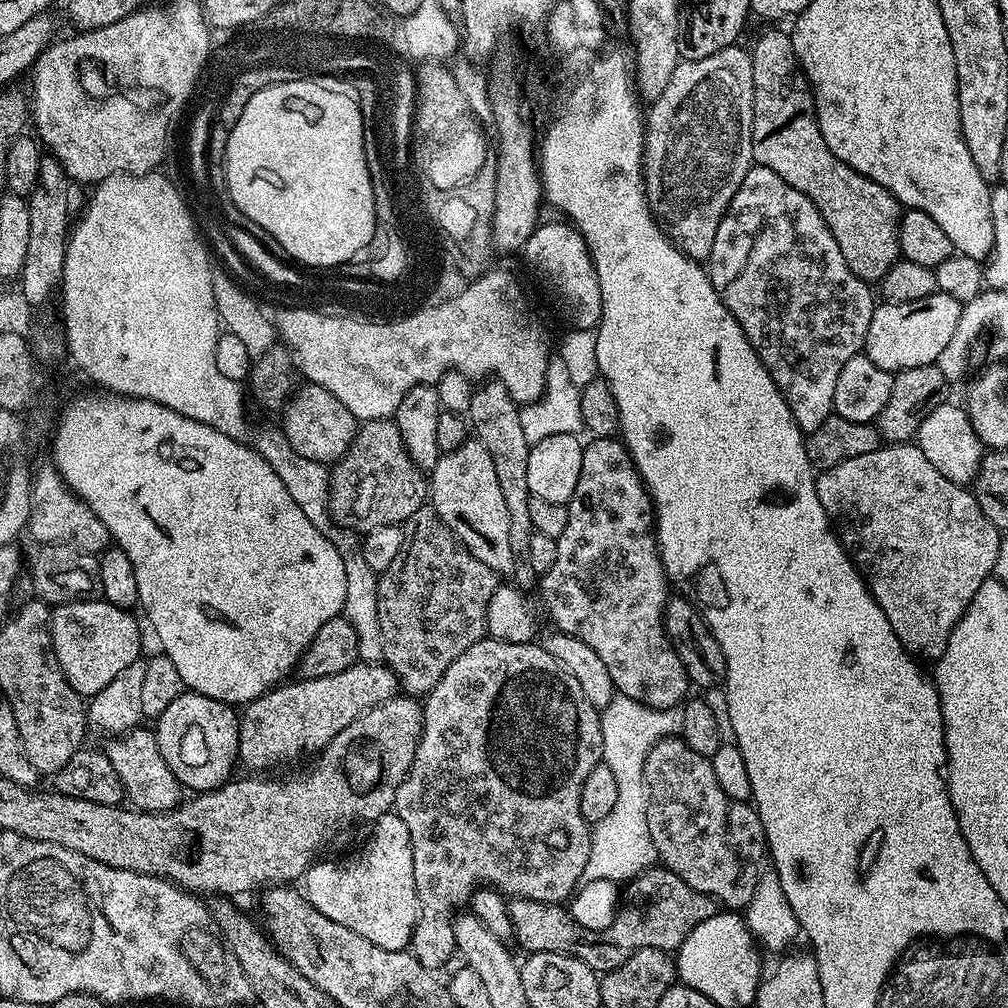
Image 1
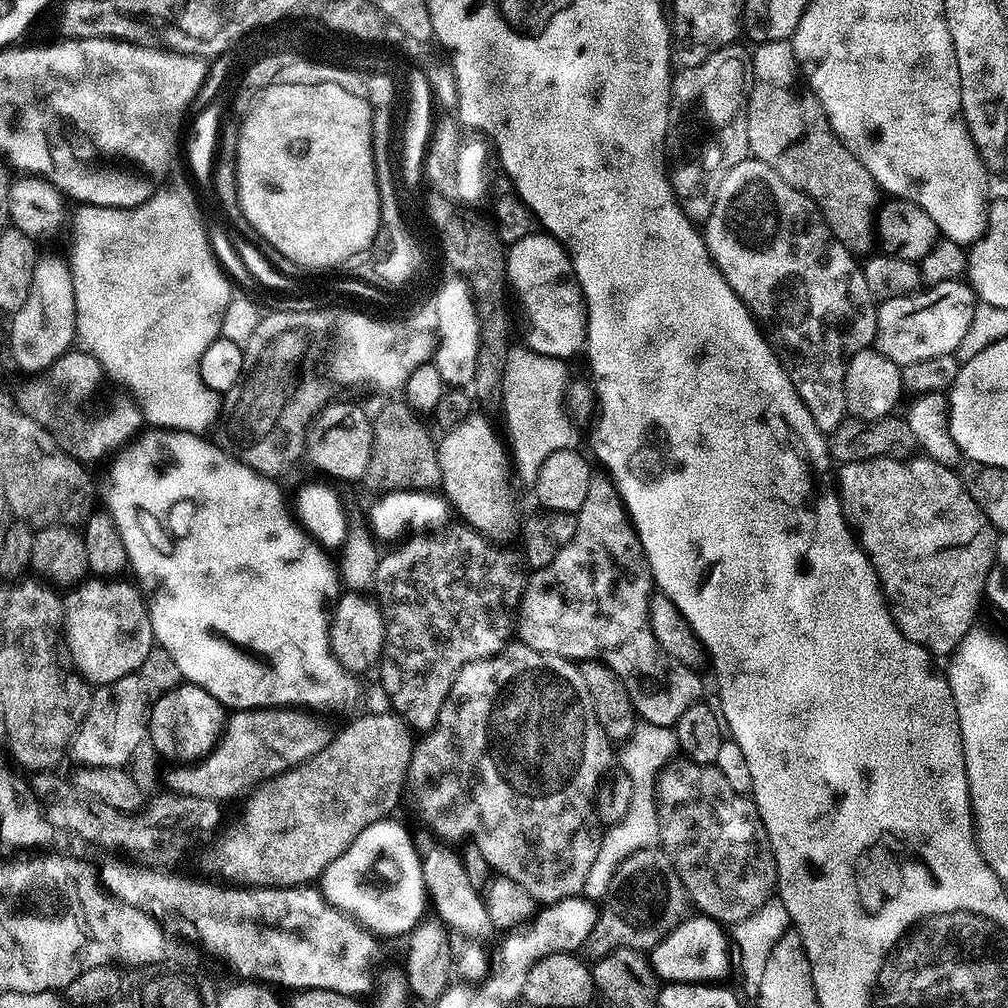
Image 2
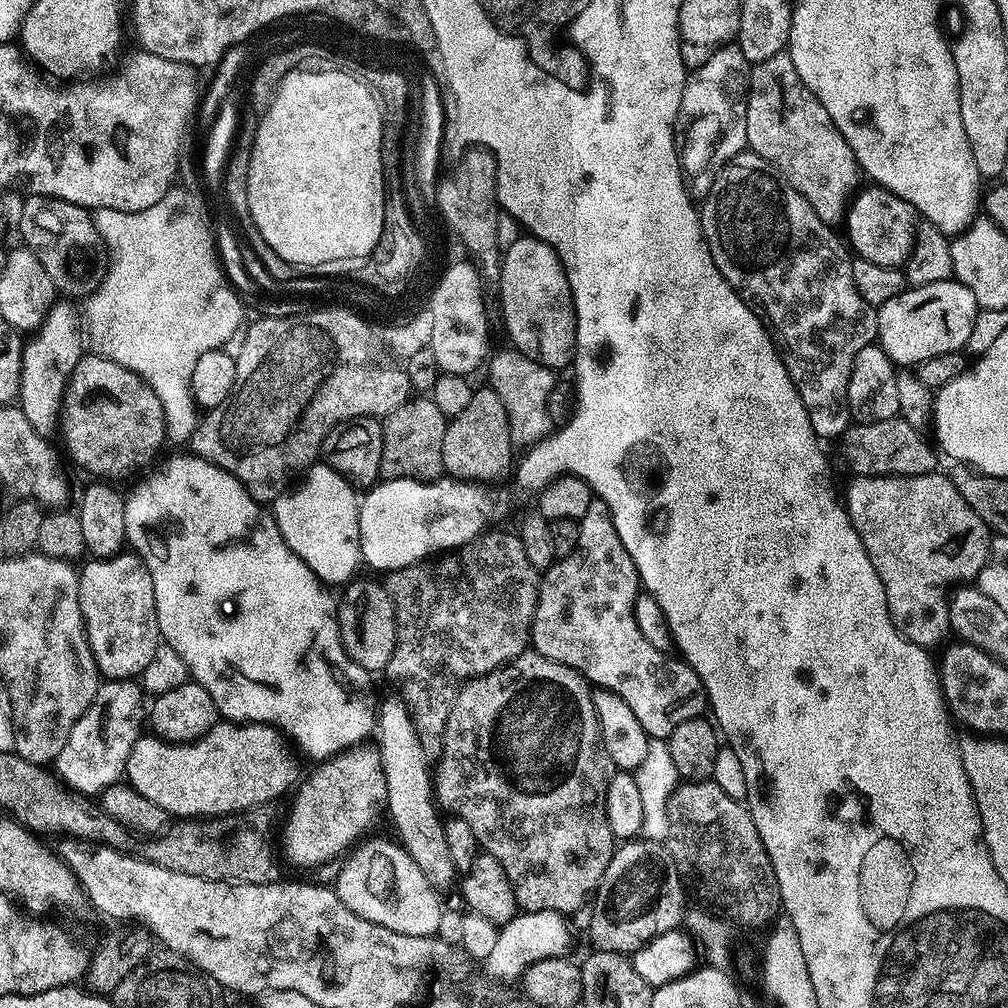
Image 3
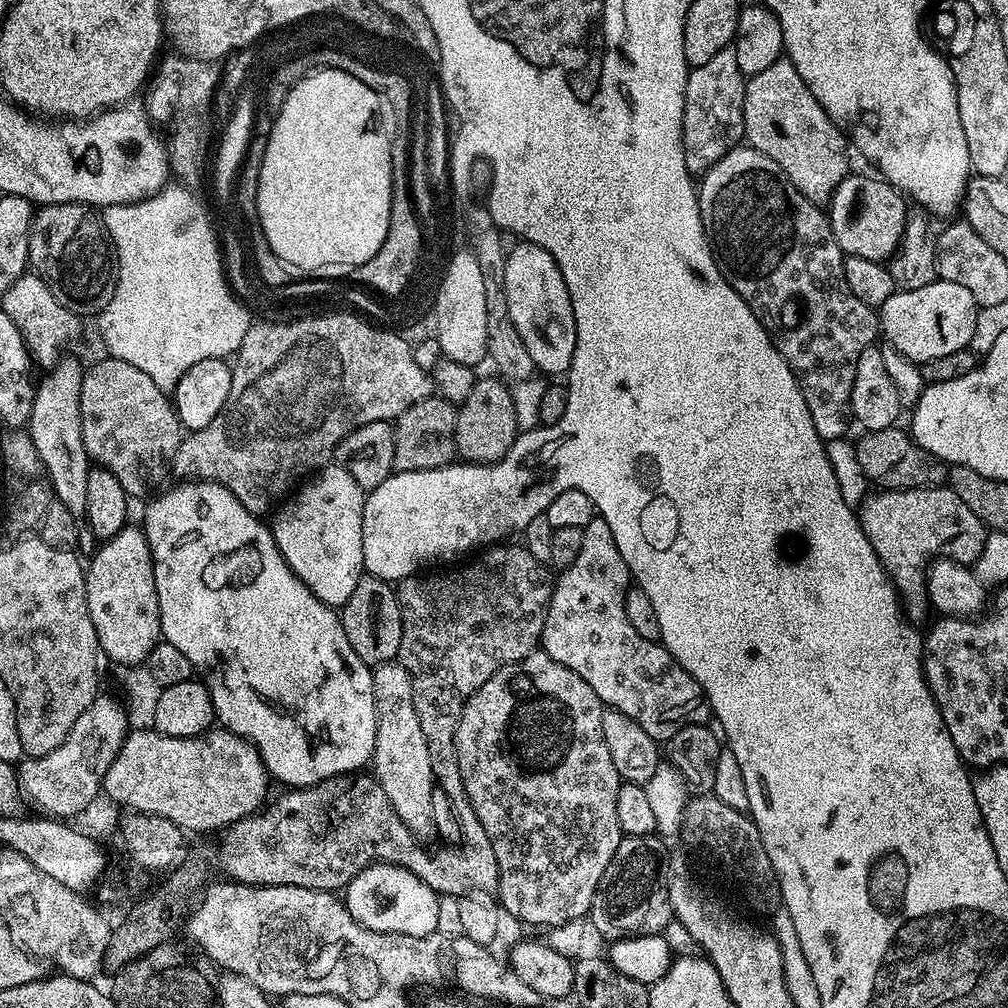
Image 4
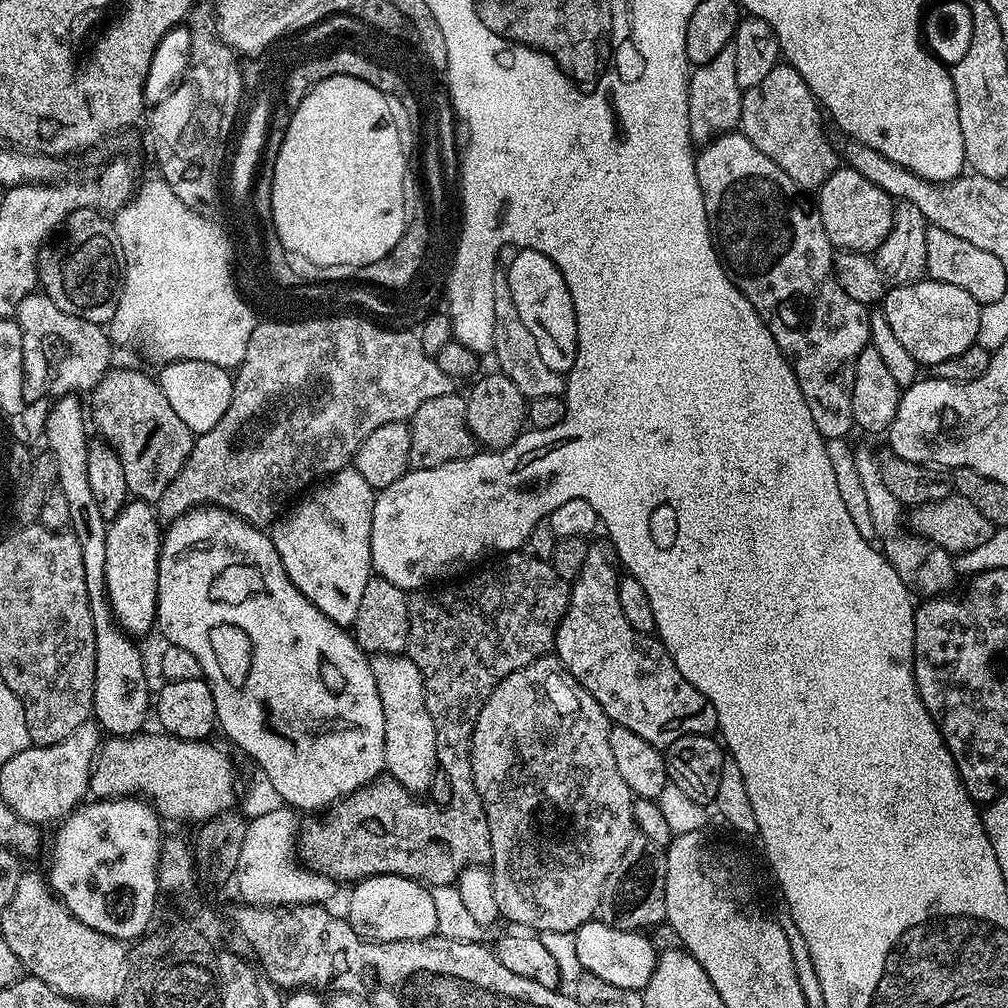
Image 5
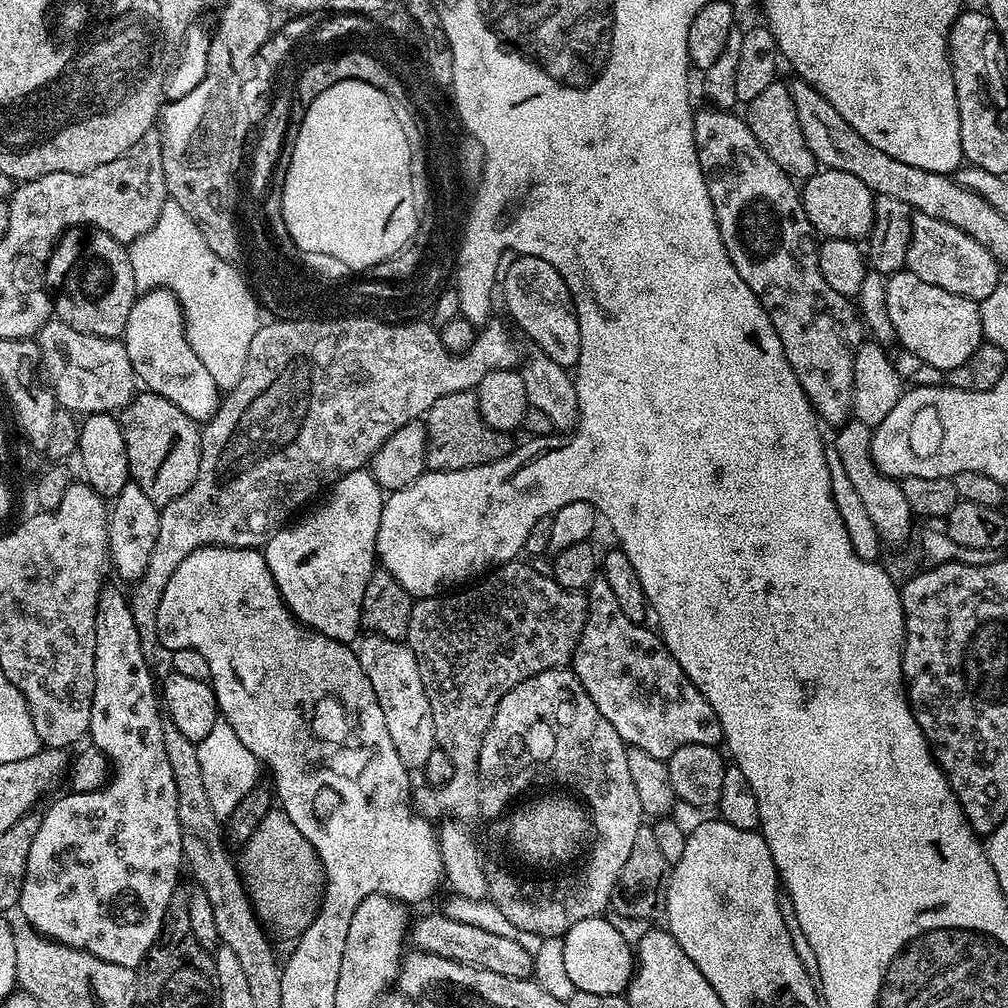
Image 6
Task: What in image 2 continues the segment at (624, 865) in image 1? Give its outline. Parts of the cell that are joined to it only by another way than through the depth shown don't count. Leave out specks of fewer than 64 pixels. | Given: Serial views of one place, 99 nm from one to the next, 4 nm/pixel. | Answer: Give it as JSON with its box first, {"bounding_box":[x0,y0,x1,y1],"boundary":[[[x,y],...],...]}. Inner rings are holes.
{"bounding_box":[583,722,677,898],"boundary":[[[643,722],[637,723],[627,739],[619,745],[618,768],[630,778],[629,810],[601,835],[598,858],[594,858],[590,874],[586,874],[583,890],[585,897],[602,898],[610,886],[610,878],[623,860],[643,848],[657,847],[660,835],[656,818],[656,779],[677,752],[675,727],[654,726]]]}

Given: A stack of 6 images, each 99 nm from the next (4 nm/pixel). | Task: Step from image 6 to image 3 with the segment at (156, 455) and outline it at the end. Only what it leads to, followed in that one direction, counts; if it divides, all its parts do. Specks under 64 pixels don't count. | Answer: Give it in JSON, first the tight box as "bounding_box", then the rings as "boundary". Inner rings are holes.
{"bounding_box":[58,354,166,478],"boundary":[[[85,354],[74,366],[64,387],[64,396],[60,399],[58,436],[64,439],[69,458],[78,467],[85,468],[92,478],[128,476],[135,468],[147,469],[166,441],[162,404],[147,382],[138,374],[126,370],[126,366],[105,356]]]}

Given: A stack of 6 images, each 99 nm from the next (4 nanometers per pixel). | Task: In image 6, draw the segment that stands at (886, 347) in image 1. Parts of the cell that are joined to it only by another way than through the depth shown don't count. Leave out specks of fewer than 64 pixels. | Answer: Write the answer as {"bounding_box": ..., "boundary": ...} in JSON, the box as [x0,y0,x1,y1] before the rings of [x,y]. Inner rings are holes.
{"bounding_box":[884,270,984,370],"boundary":[[[907,270],[887,277],[884,289],[886,310],[890,310],[890,322],[894,322],[896,340],[932,370],[962,366],[962,362],[966,362],[966,358],[970,358],[970,354],[974,354],[984,340],[977,301],[950,294],[938,286],[930,286],[930,282],[922,282],[922,278]]]}

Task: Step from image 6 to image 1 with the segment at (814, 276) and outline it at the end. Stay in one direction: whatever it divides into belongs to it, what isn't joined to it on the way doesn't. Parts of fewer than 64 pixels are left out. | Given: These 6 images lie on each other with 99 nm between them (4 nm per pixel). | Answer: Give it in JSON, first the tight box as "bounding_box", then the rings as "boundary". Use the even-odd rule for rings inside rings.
{"bounding_box":[706,166,874,434],"boundary":[[[753,166],[746,174],[746,178],[742,178],[742,186],[738,186],[738,190],[718,226],[718,234],[714,238],[712,252],[706,261],[706,271],[718,298],[722,298],[726,310],[730,310],[730,314],[738,322],[738,326],[742,326],[750,346],[754,346],[754,350],[760,361],[766,366],[770,378],[774,378],[782,398],[786,398],[786,402],[790,406],[790,414],[794,414],[800,431],[807,434],[818,430],[818,426],[822,426],[822,422],[826,422],[826,418],[833,415],[834,386],[838,386],[838,374],[842,374],[842,366],[846,366],[846,362],[850,362],[850,358],[859,356],[864,351],[866,330],[870,330],[874,299],[872,300],[872,292],[868,289],[871,287],[865,281],[857,278],[854,270],[850,270],[850,266],[846,266],[846,258],[842,258],[842,250],[838,250],[838,242],[834,242],[834,234],[830,234],[826,222],[822,222],[822,214],[818,214],[814,202],[810,202],[810,198],[806,198],[806,194],[794,190],[794,186],[782,182],[782,178],[778,178],[778,174],[774,174],[774,170]]]}

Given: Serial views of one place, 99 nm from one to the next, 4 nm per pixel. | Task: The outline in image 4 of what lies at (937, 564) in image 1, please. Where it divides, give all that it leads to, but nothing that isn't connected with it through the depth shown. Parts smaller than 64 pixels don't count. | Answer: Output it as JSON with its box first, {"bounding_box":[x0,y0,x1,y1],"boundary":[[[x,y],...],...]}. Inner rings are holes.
{"bounding_box":[858,486,989,622],"boundary":[[[947,486],[876,490],[861,501],[858,515],[870,546],[874,546],[874,554],[884,563],[892,584],[902,597],[907,619],[912,622],[930,612],[922,571],[925,565],[937,558],[975,565],[989,533],[982,518]]]}

